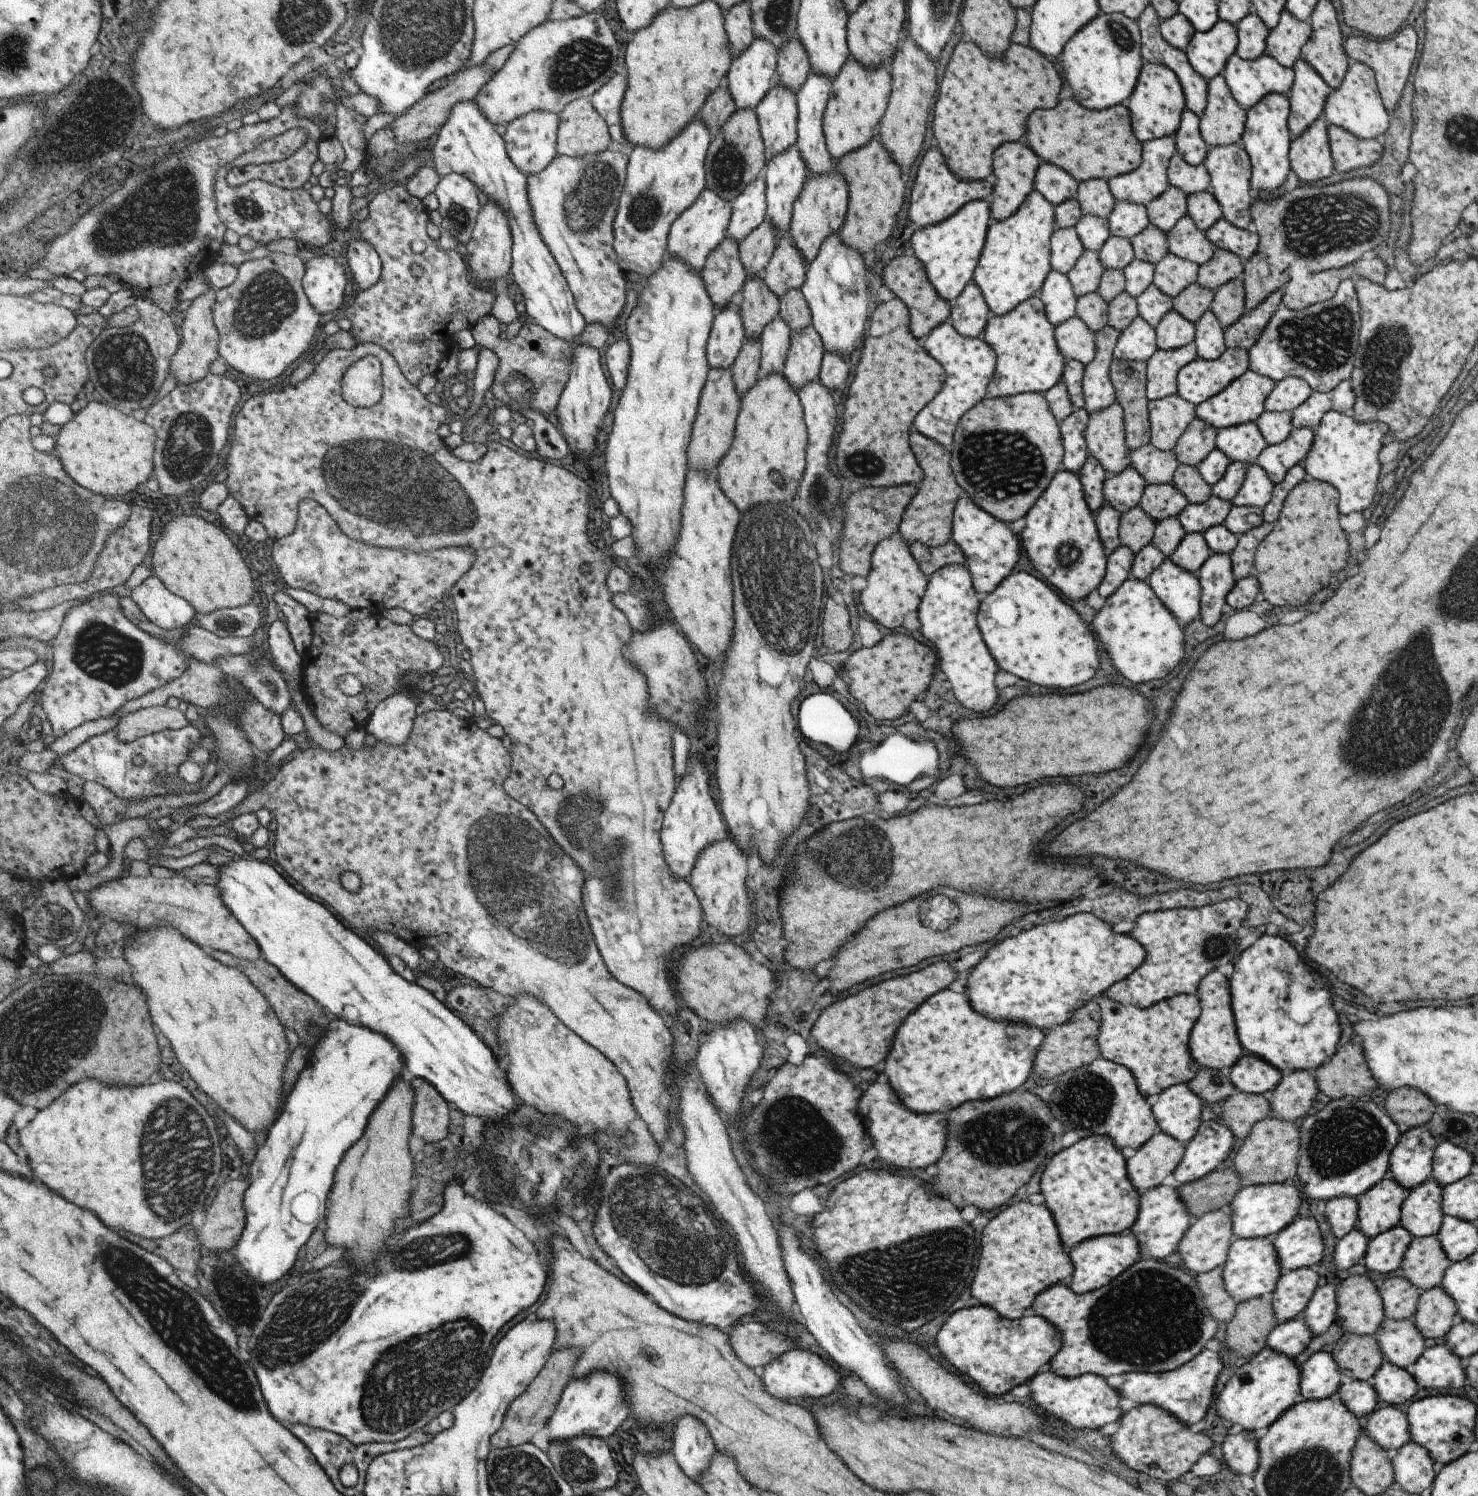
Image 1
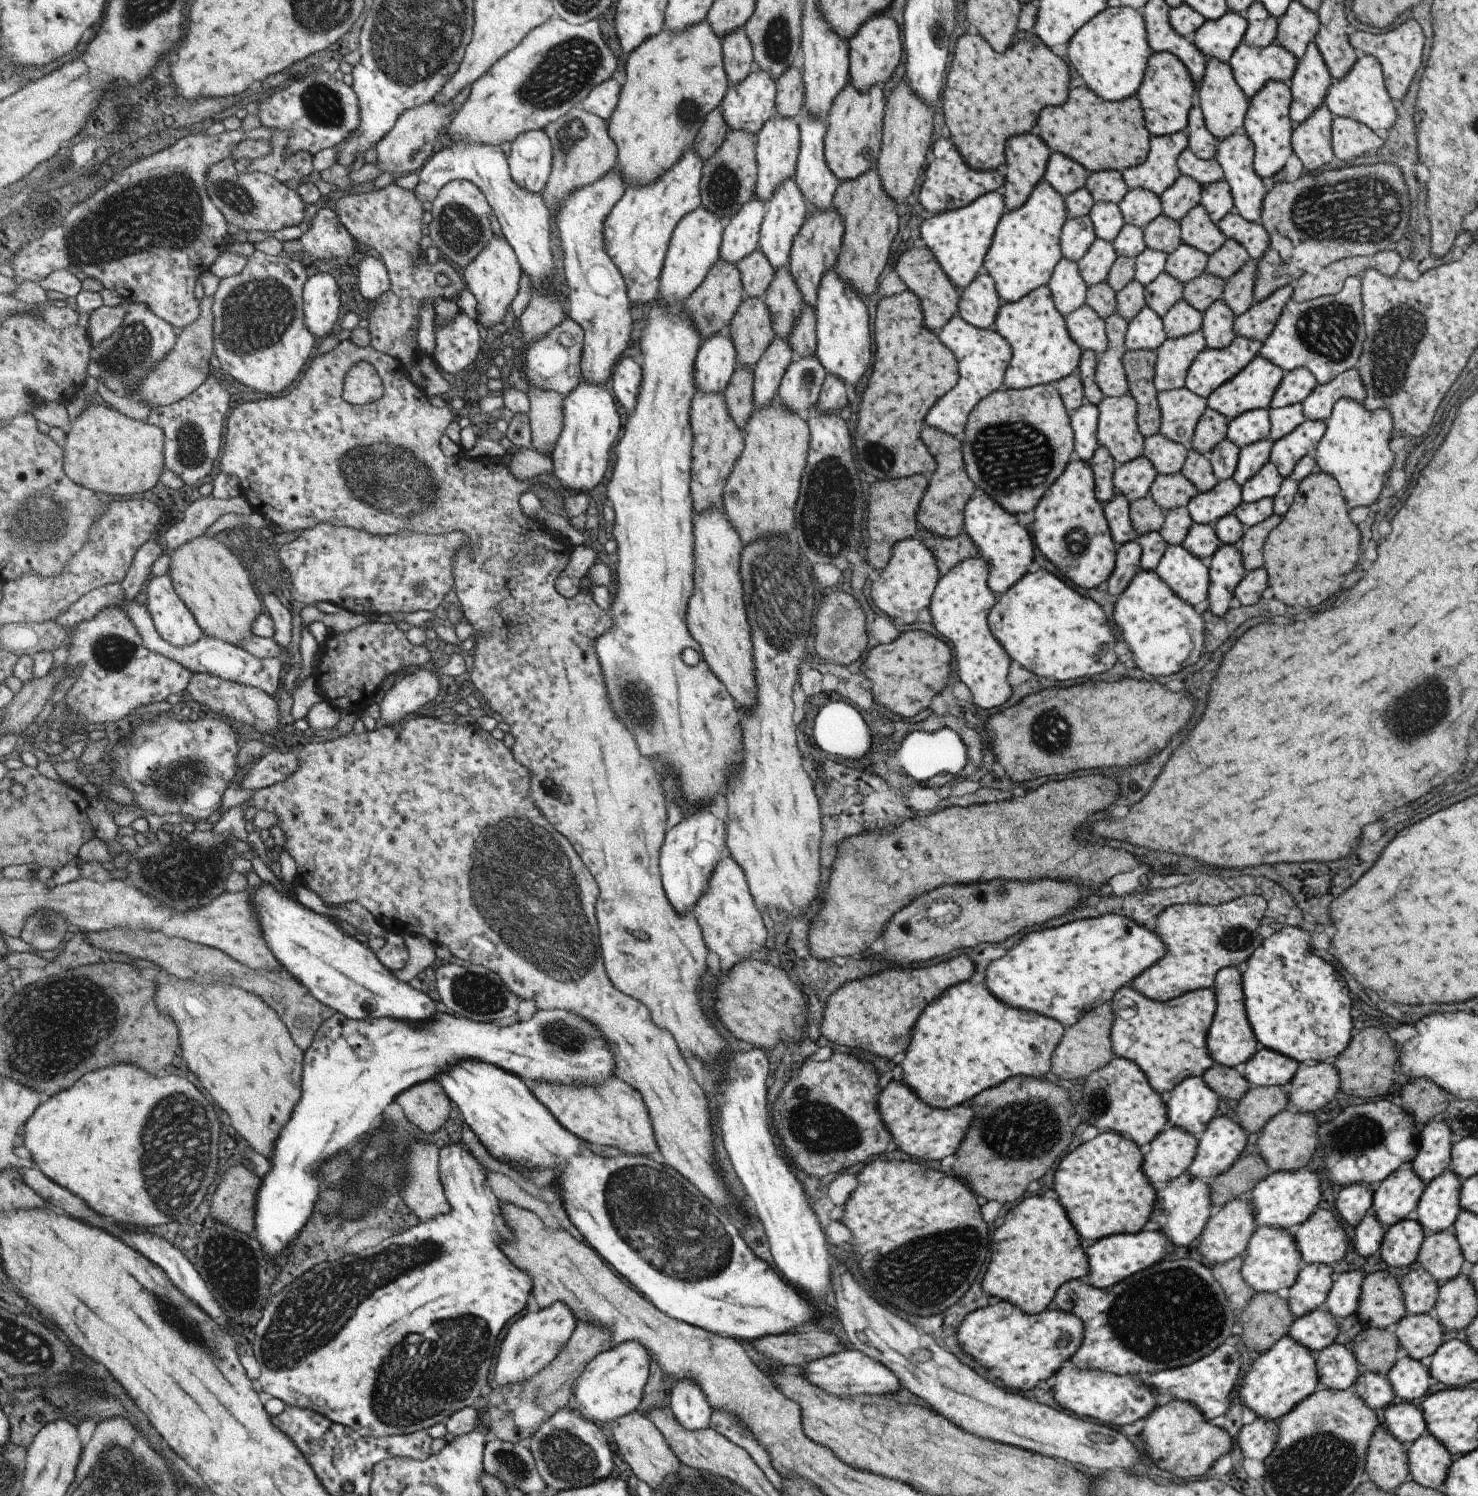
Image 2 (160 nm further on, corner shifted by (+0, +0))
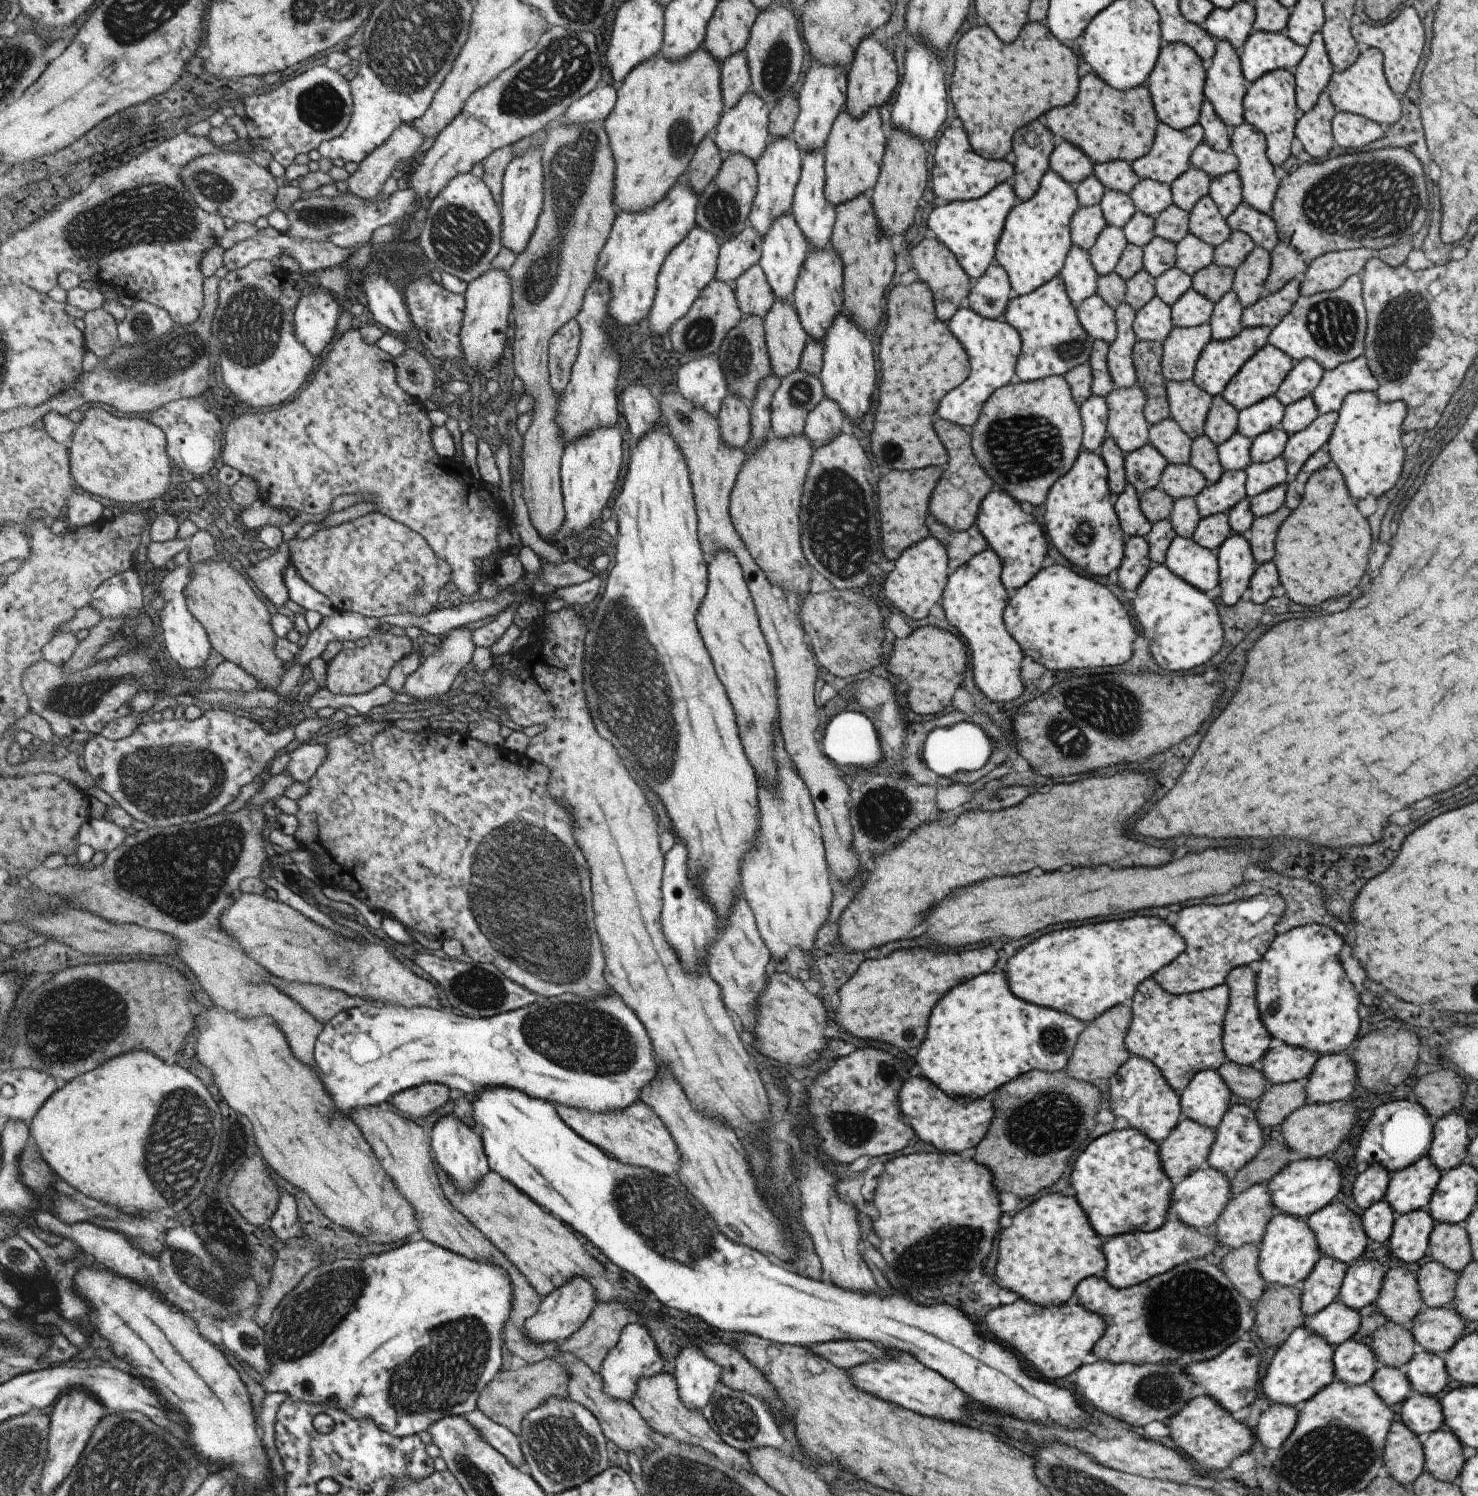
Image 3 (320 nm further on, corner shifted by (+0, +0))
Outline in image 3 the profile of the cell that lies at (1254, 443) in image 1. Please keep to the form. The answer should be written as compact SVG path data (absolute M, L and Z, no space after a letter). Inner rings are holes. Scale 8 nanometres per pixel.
M1268 396L1238 412L1236 432L1253 440L1258 434L1279 428L1283 413L1284 406Z

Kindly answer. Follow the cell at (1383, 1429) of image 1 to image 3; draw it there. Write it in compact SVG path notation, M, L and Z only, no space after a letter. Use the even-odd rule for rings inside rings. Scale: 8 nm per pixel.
M1411 1393L1399 1408L1399 1422L1418 1439L1442 1429L1443 1416L1439 1402L1427 1394Z

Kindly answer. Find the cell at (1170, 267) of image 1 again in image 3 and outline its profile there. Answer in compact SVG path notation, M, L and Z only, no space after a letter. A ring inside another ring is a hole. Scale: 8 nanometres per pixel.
M1188 232L1179 242L1176 242L1174 266L1191 277L1199 269L1212 263L1213 251L1214 247Z

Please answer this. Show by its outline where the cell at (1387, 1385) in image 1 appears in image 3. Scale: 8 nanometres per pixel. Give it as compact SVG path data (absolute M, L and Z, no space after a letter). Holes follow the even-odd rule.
M1425 1350L1415 1352L1402 1368L1409 1380L1411 1393L1437 1396L1447 1386L1447 1372L1441 1355Z

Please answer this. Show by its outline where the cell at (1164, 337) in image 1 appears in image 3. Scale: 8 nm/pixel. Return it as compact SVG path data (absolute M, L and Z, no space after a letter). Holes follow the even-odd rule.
M1189 287L1171 306L1173 327L1194 327L1210 321L1213 303Z

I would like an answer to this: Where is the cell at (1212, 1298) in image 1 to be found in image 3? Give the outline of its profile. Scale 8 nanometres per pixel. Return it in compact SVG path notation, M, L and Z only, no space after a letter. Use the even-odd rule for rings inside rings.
M1245 1244L1222 1257L1219 1268L1231 1286L1252 1304L1259 1299L1266 1284L1257 1272L1258 1245Z

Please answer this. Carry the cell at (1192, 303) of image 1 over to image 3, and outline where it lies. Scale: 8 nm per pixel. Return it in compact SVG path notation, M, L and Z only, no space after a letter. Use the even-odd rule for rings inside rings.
M1212 262L1191 276L1190 286L1215 304L1231 289L1235 271L1236 269L1225 268Z

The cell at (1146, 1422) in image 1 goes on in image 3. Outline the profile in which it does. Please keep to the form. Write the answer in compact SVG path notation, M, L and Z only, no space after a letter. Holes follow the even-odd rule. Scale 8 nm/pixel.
M1203 1394L1191 1398L1183 1408L1179 1408L1179 1412L1169 1416L1164 1424L1168 1427L1168 1436L1175 1446L1183 1450L1191 1461L1207 1473L1210 1470L1221 1471L1243 1452L1256 1449L1250 1429L1244 1426L1241 1420L1234 1420L1229 1412L1219 1408L1219 1404L1213 1398Z

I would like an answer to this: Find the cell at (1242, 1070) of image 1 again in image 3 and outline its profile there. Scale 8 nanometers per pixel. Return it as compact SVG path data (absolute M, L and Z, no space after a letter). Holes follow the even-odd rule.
M1271 1039L1261 1058L1263 1066L1259 1072L1263 1074L1267 1086L1305 1080L1311 1074L1311 1068L1318 1058L1315 1052L1309 1052L1304 1048L1293 1048L1279 1043L1279 1040Z

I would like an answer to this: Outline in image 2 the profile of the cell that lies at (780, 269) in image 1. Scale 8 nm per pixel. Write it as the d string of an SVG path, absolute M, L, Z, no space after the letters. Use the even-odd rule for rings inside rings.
M787 268L775 271L761 298L767 307L774 334L787 340L802 310L802 298Z

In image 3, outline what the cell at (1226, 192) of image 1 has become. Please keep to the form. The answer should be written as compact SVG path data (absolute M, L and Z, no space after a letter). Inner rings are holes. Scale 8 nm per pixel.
M1244 120L1241 124L1231 128L1229 151L1235 155L1238 162L1235 172L1241 181L1242 200L1256 211L1270 215L1279 181L1273 175L1273 166L1266 157L1265 147L1264 134L1247 121Z

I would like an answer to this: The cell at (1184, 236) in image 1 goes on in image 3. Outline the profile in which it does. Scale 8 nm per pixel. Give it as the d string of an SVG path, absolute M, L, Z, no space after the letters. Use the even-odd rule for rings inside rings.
M1202 196L1188 212L1188 232L1205 244L1216 247L1230 235L1229 225L1220 215L1214 200Z

